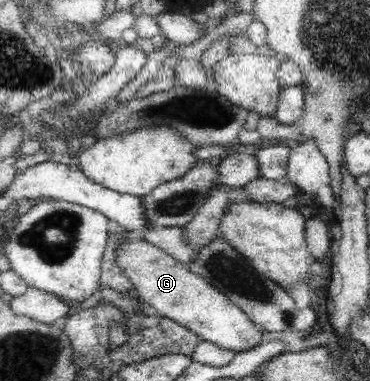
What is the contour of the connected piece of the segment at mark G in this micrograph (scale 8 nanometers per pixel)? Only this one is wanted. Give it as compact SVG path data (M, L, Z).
M130 240L117 251L116 263L123 269L125 277L138 292L143 299L156 314L171 319L176 323L186 327L186 329L194 332L200 340L204 340L214 345L220 346L222 349L233 351L234 353L245 352L253 347L260 345L260 342L266 341L266 332L258 329L257 323L254 323L245 311L241 310L235 303L232 303L226 296L210 286L204 278L190 272L188 265L182 263L164 250L154 246L145 240Z

